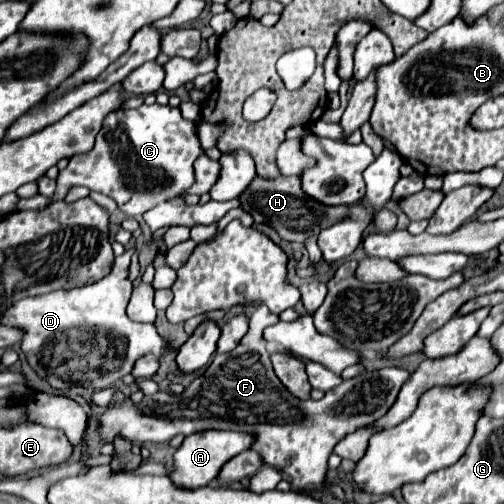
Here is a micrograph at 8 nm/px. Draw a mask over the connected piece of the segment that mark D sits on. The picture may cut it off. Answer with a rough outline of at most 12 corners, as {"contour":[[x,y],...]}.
{"contour":[[131,252],[95,284],[3,312],[51,388],[103,390],[139,356],[153,324],[125,314]]}

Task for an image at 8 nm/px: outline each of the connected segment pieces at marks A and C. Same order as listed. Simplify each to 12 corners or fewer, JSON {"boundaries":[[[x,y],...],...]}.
{"boundaries":[[[245,432],[185,436],[171,480],[207,486],[227,460],[249,450]],[[179,108],[111,112],[93,150],[59,172],[135,218],[181,196],[201,152]]]}

